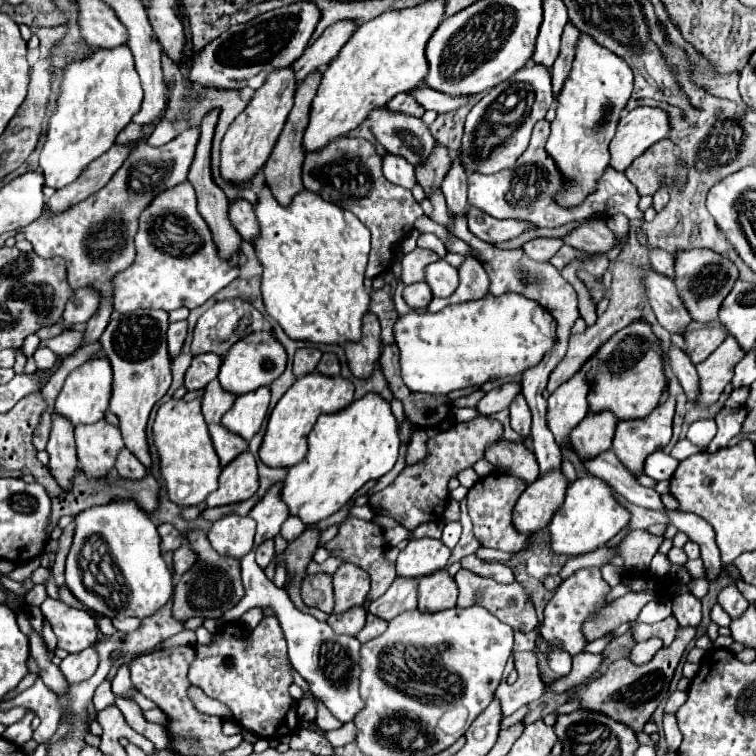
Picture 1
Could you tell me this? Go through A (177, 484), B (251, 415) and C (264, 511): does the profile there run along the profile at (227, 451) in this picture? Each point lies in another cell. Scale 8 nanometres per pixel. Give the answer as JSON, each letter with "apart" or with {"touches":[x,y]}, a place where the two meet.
{"A":{"touches":[213,446]},"B":{"touches":[233,432]},"C":"apart"}

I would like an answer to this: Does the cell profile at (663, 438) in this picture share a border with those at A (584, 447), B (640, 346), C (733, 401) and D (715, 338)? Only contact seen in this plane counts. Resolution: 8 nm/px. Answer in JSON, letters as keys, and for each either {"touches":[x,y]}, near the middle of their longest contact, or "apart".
{"A":{"touches":[614,434]},"B":{"touches":[641,417]},"C":"apart","D":"apart"}

